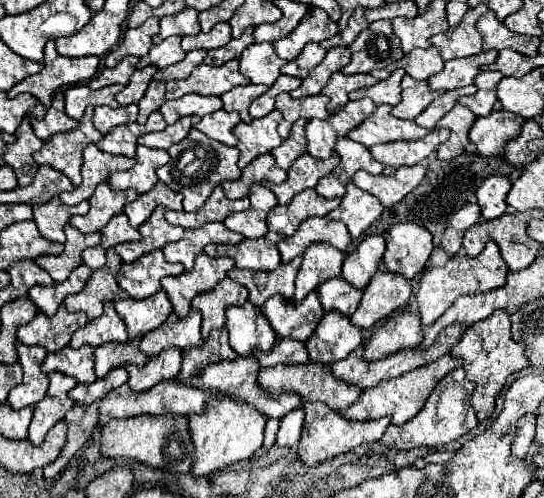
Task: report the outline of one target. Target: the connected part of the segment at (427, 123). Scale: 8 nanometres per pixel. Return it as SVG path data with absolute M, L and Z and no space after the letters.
M475 85L447 91L447 93L443 93L439 99L435 99L415 121L417 121L421 127L425 127L425 129L431 131L431 129L437 125L437 121L439 121L447 111L451 111L451 107L459 101L459 97L475 95L475 93L477 93L477 87L475 87Z

